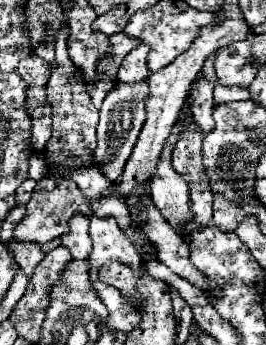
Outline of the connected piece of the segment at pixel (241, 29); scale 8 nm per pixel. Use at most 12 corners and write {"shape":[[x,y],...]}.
{"shape":[[243,16],[205,28],[149,76],[147,120],[127,160],[123,198],[155,172],[191,82],[219,48],[245,40]]}

